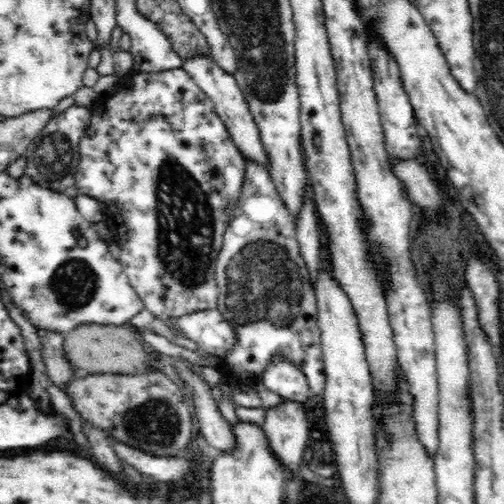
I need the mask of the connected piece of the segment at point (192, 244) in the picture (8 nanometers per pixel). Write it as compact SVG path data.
M182 67L158 72L153 70L146 73L135 72L132 74L130 85L118 88L114 94L103 96L94 102L90 109L90 122L79 142L80 158L75 187L78 189L78 194L87 195L102 202L115 214L118 223L116 230L118 230L118 246L120 247L119 262L131 285L135 287L137 295L154 317L162 319L176 335L184 336L171 324L172 317L217 308L216 258L224 242L224 232L228 228L230 220L233 219L233 211L237 208L243 193L247 160L233 144L223 120L215 113L212 99L200 89L195 79Z

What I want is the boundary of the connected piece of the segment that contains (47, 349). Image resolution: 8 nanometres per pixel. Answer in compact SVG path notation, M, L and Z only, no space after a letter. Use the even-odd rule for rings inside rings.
M37 330L38 332L38 337L40 337L41 340L41 345L42 345L42 358L44 361L44 364L46 365L46 374L48 375L48 380L50 380L50 382L52 382L52 384L59 386L61 388L61 390L64 391L64 393L66 394L66 396L69 397L69 394L67 394L67 392L65 392L65 386L69 383L70 379L73 379L74 376L78 373L75 369L74 366L71 364L71 362L69 361L69 359L65 356L65 353L62 352L62 339L63 339L63 334L59 334L58 332L47 332L47 330Z

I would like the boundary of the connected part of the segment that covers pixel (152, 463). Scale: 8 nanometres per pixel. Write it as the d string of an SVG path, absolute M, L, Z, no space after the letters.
M126 443L113 444L113 449L121 461L124 461L130 466L133 466L141 474L151 476L153 480L162 480L168 483L169 481L181 481L187 476L191 470L190 459L177 458L171 456L154 455L138 447L126 445Z

